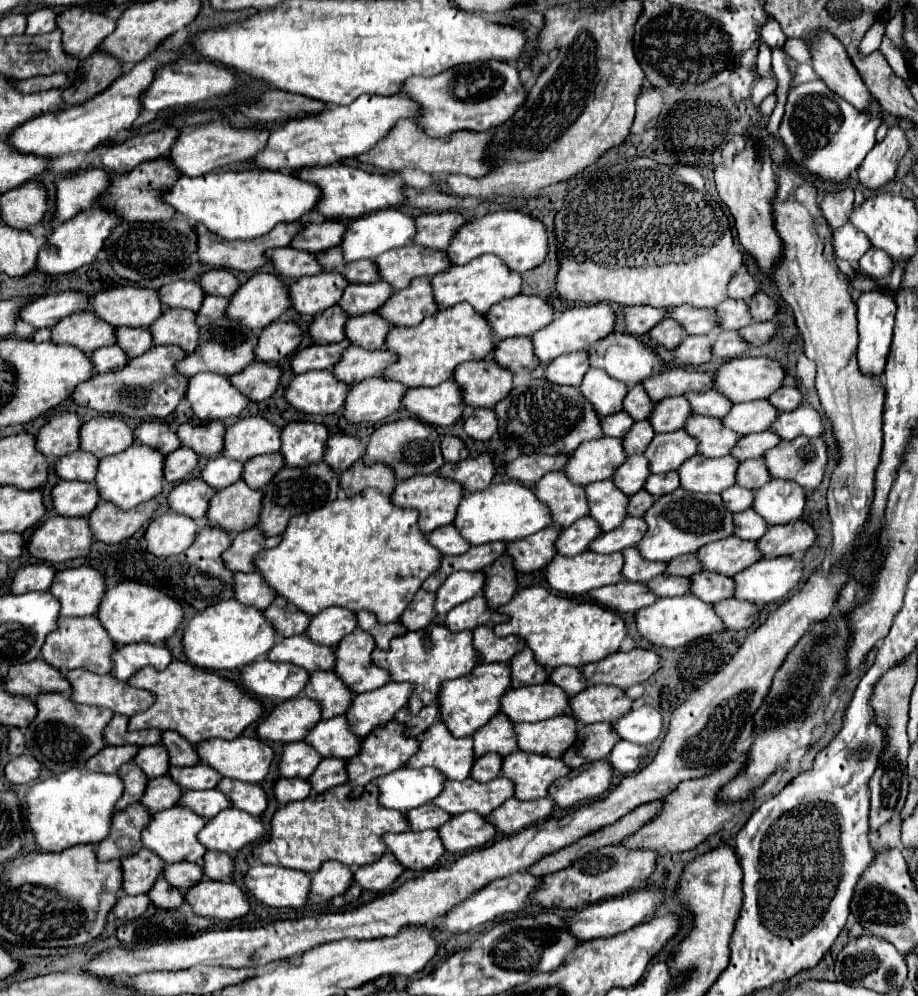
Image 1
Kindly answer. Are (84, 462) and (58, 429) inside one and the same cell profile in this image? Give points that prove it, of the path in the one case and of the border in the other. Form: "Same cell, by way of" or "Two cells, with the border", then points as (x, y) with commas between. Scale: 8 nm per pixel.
Two cells, with the border (53, 466), (55, 462), (58, 461), (58, 459), (61, 459), (64, 455), (69, 455), (72, 454), (74, 451), (79, 450)

